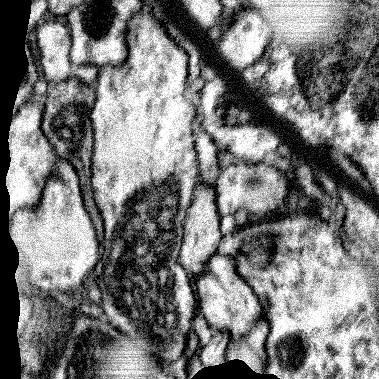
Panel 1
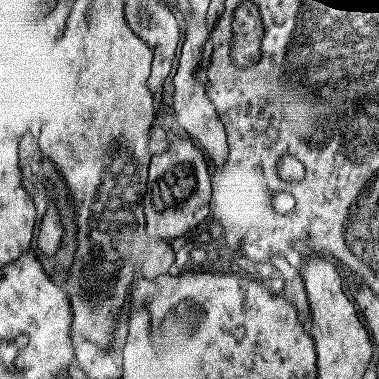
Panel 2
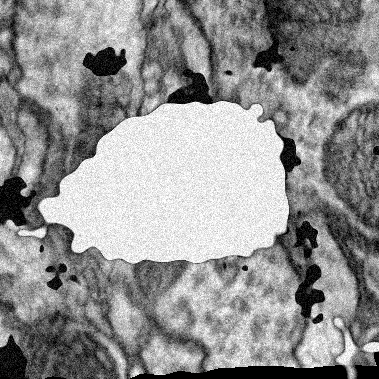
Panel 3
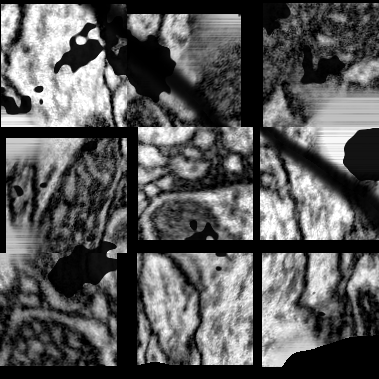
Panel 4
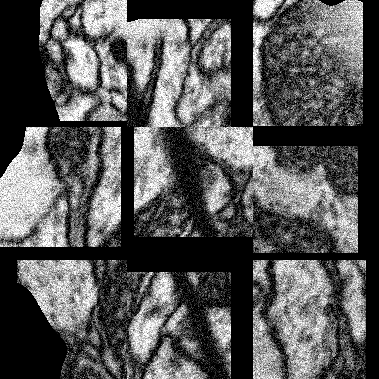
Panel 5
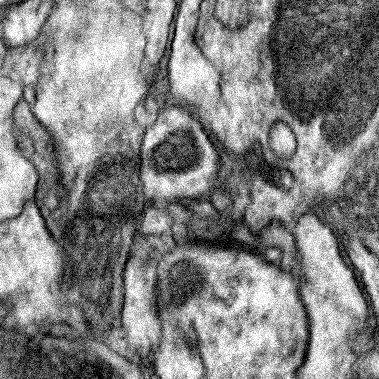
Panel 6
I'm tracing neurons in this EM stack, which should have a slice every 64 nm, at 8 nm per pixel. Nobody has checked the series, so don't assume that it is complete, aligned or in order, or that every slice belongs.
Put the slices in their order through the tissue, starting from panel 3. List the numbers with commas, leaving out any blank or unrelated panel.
3, 2, 6, 4, 5, 1

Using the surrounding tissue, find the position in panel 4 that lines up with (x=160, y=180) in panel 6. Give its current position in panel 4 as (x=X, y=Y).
(x=142, y=132)

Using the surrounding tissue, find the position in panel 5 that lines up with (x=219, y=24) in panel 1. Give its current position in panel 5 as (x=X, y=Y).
(x=195, y=92)

